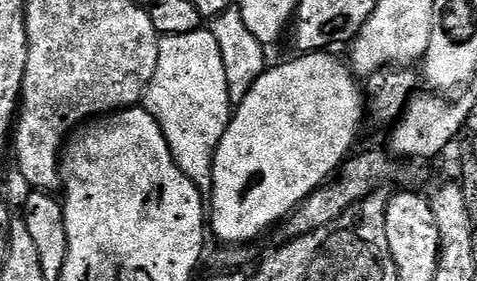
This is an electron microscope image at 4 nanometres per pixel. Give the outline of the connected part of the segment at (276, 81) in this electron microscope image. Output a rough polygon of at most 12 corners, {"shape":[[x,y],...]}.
{"shape":[[330,51],[267,68],[210,169],[242,247],[351,156],[364,93]]}

